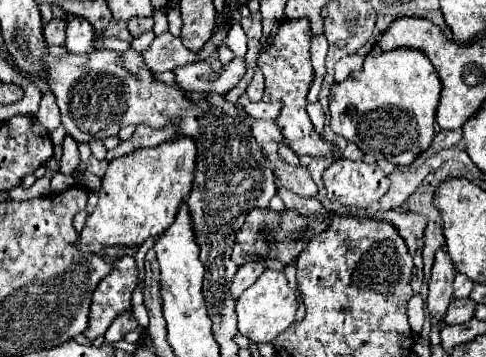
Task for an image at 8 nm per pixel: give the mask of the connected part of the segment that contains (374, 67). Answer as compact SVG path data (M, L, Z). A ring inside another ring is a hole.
M418 50L368 54L364 66L330 90L332 130L354 142L368 158L412 164L434 138L434 116L440 100L440 78L428 56Z

